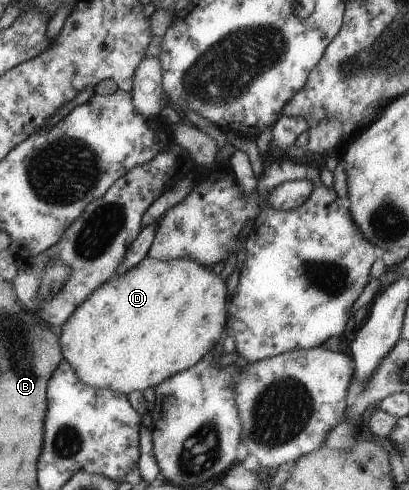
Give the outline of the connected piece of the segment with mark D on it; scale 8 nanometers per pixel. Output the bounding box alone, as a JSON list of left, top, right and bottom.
[60,256,226,394]

